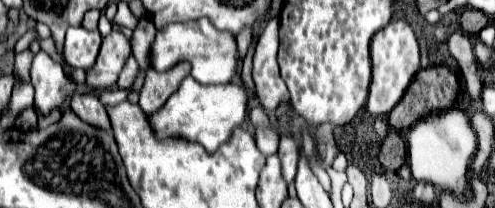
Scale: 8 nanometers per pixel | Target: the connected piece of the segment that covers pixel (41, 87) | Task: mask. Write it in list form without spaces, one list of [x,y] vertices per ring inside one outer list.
[[[38,51],[34,55],[30,77],[32,77],[32,85],[36,89],[34,105],[42,113],[50,113],[54,107],[60,107],[64,103],[64,99],[72,93],[89,94],[94,92],[86,84],[76,83],[76,87],[74,87],[74,83],[70,83],[64,77],[62,65],[56,63],[46,51]]]

